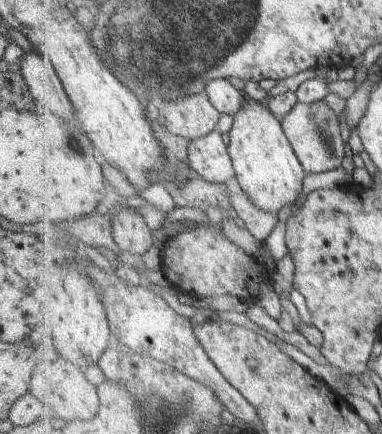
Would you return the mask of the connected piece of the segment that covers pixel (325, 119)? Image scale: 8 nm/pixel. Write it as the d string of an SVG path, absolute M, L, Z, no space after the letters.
M298 101L293 110L284 116L282 125L307 174L321 174L342 166L346 143L342 117L324 101L312 105Z

